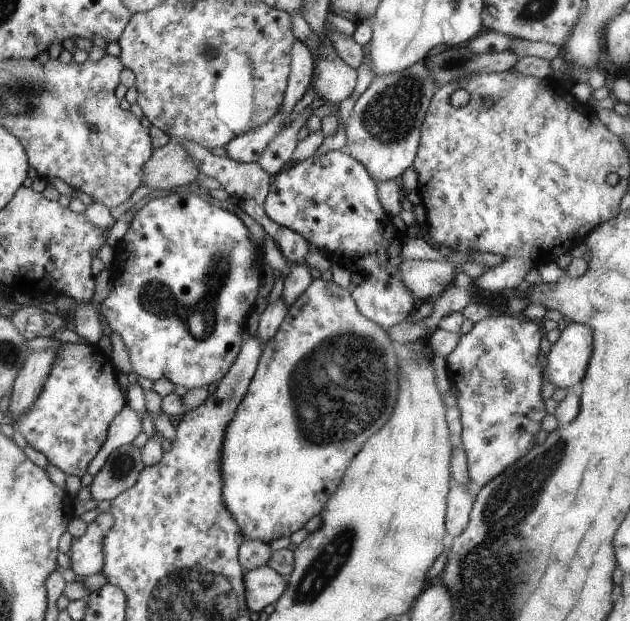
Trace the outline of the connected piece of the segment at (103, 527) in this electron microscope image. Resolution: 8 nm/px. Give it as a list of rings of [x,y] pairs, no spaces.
[[[100,512],[92,522],[87,523],[84,533],[71,539],[68,551],[64,551],[70,561],[70,569],[80,577],[101,571],[103,566],[102,542],[104,534],[114,523],[110,512]]]

